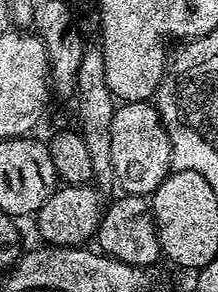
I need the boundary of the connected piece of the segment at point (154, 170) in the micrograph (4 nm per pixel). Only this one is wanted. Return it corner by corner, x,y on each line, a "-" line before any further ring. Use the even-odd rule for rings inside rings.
151,102
125,103
117,106
110,121
110,157
119,190
126,195
151,196
173,170
170,137

